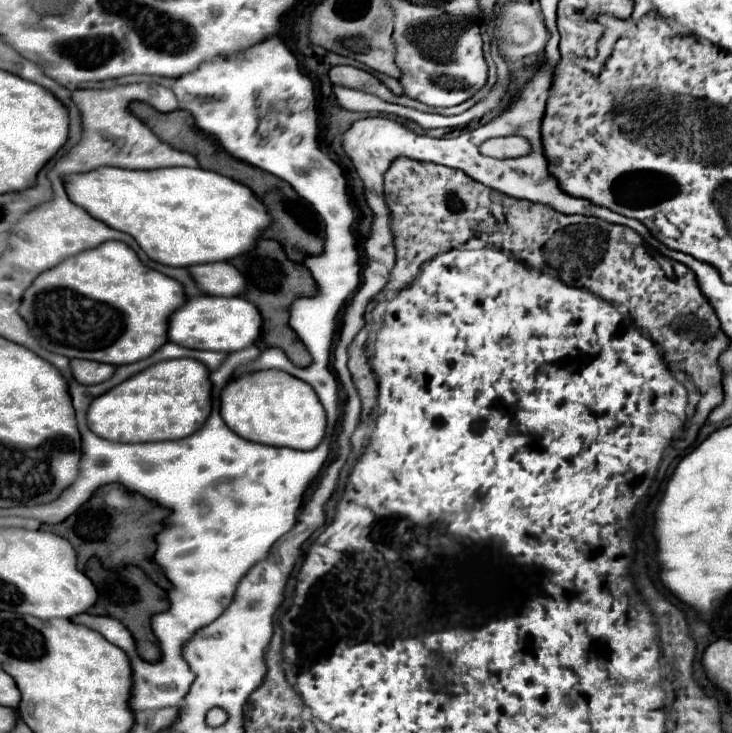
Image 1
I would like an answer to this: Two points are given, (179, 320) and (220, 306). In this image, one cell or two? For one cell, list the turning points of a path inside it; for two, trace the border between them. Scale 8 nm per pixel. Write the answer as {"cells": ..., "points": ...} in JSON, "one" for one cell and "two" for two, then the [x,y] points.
{"cells":"one","points":[[201,305]]}

